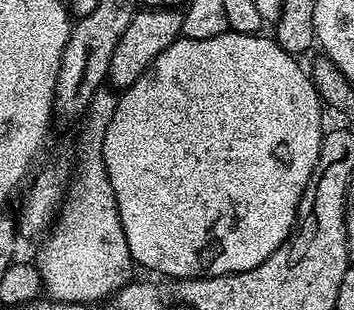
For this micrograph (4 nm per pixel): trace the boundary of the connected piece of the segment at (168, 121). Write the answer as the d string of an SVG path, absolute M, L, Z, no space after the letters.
M231 31L214 35L214 39L190 39L181 36L179 41L166 47L166 51L162 51L162 55L154 59L154 63L150 63L148 70L129 89L123 90L117 96L114 119L110 119L110 127L106 127L102 155L106 175L114 191L122 231L126 235L126 247L130 247L132 260L139 268L141 265L144 269L153 269L156 272L153 274L163 275L168 279L241 273L250 271L258 267L258 263L270 259L270 255L274 255L274 251L278 251L278 247L282 247L285 241L291 238L297 226L296 215L300 200L320 158L320 148L326 132L325 110L309 70L303 69L296 62L299 60L293 54L287 53L275 39L264 36Z

